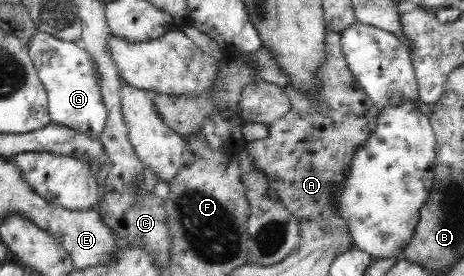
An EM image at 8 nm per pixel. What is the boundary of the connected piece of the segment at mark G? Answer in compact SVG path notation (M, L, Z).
M37 29L31 34L25 46L34 63L38 78L45 86L52 122L99 138L105 127L108 113L99 82L94 76L92 59L87 51L73 40L61 40Z

